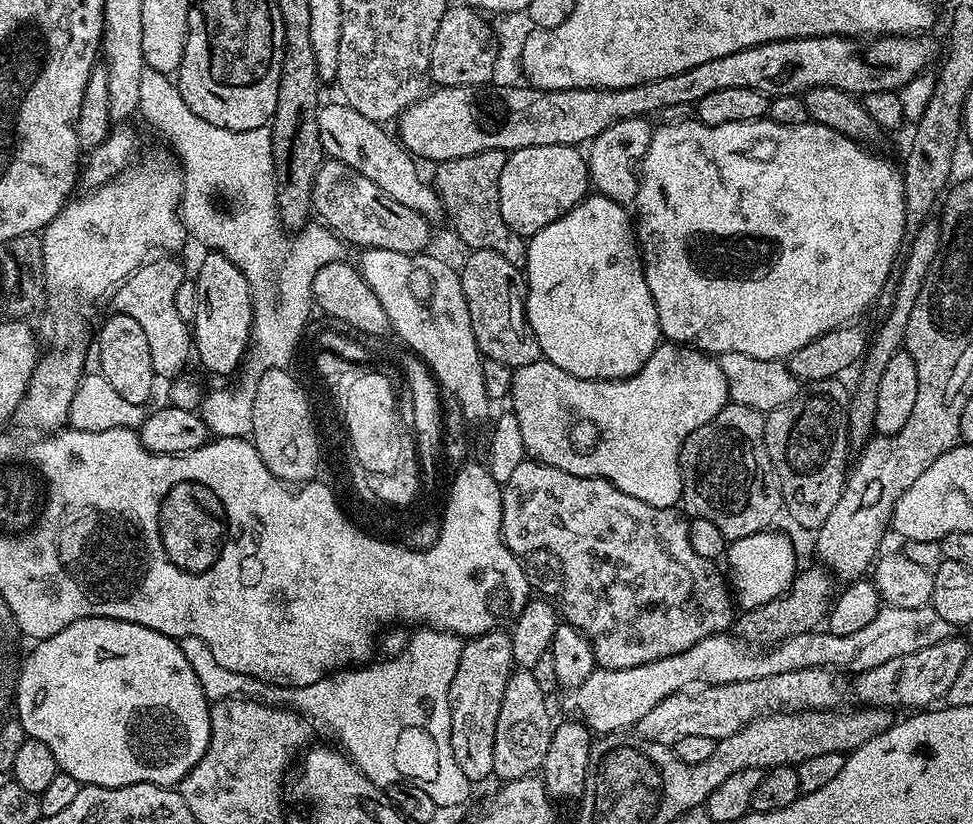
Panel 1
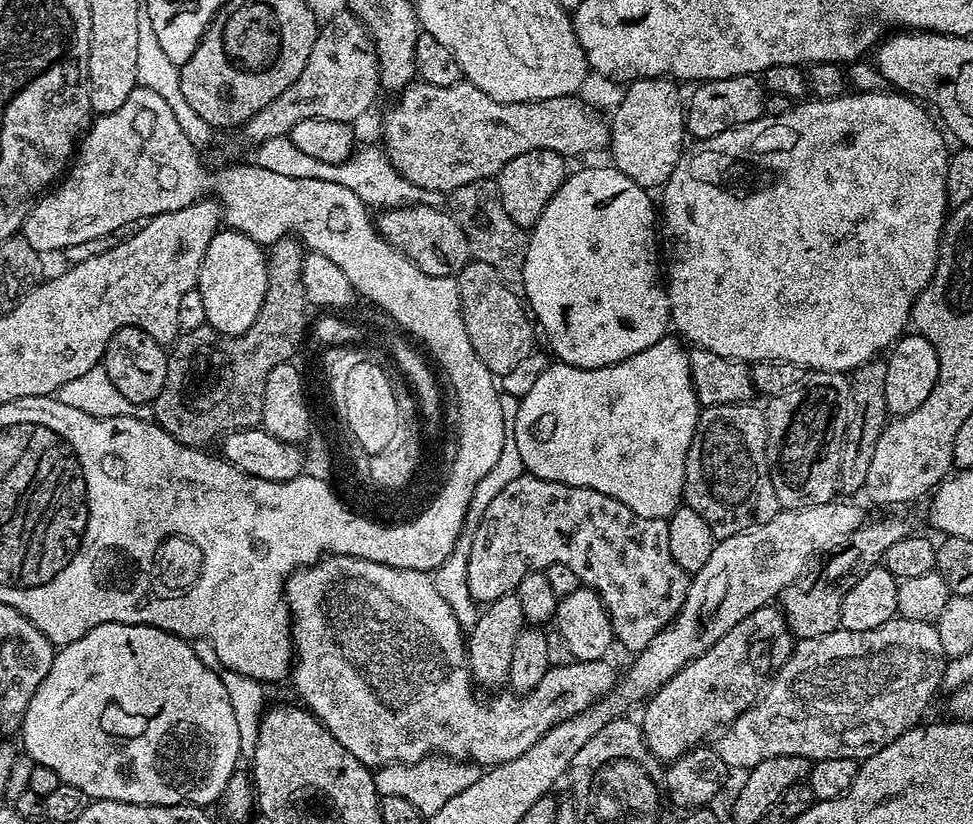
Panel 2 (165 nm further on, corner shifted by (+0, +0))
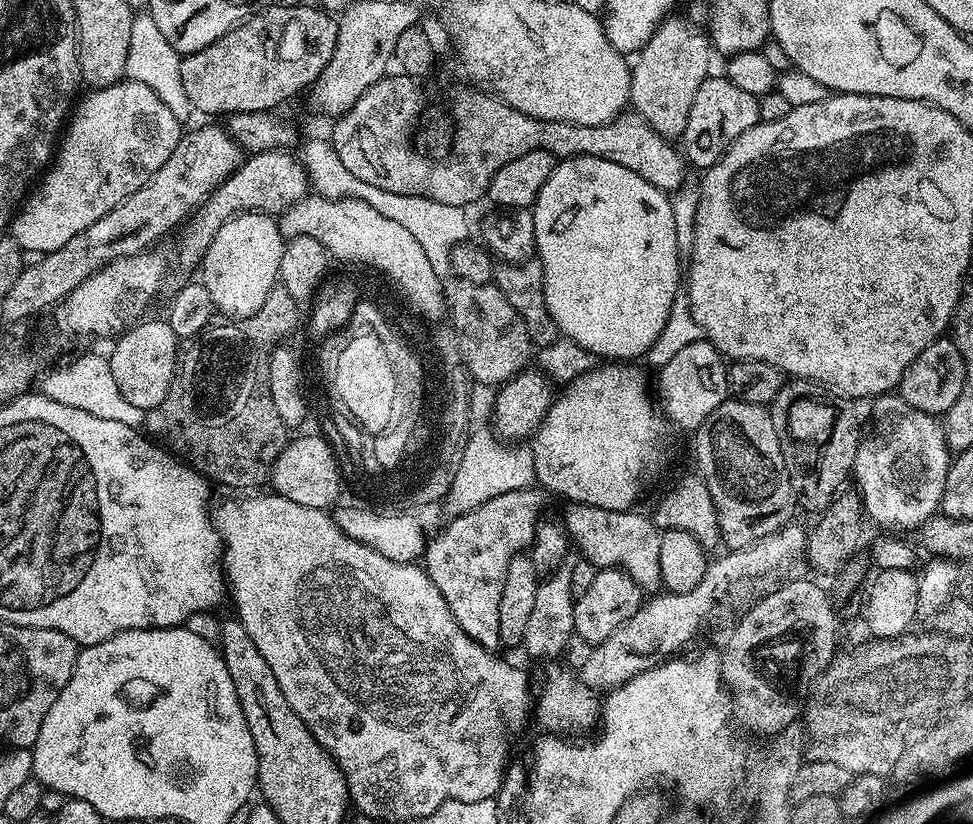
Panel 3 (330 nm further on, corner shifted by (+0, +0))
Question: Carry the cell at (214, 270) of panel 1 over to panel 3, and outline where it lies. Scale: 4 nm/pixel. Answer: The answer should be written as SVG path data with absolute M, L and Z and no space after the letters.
M243 212L218 234L214 234L214 242L206 250L198 272L206 290L210 290L213 309L220 308L228 318L249 316L262 310L262 302L266 302L266 294L277 287L282 266L282 250L286 237L280 231L280 225L275 215L267 212Z

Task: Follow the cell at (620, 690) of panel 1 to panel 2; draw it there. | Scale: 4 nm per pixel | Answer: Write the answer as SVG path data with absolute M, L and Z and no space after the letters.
M327 555L314 564L297 568L288 577L284 585L284 599L288 605L288 615L292 617L294 663L290 681L292 680L293 686L296 687L297 694L304 699L301 701L308 711L324 725L326 730L330 730L330 734L334 734L334 738L338 738L338 742L342 742L342 746L346 746L346 750L350 750L350 754L354 754L354 758L358 758L358 762L362 762L370 770L383 768L386 764L413 764L423 760L425 756L439 753L441 750L447 750L449 753L461 752L465 756L461 757L473 765L495 766L502 762L510 762L514 758L526 754L526 750L530 750L530 746L534 746L534 742L542 739L555 724L560 724L564 720L569 720L580 712L584 712L596 701L609 695L618 684L618 676L616 678L616 672L608 665L607 659L578 660L560 664L557 668L556 665L549 667L548 672L542 674L542 682L538 682L538 686L534 686L534 690L525 692L523 695L504 690L496 694L501 694L501 696L494 697L492 701L479 700L472 693L473 685L470 683L468 671L466 636L458 618L454 618L454 610L438 594L431 575L426 572L418 572L413 568L395 568L353 556Z

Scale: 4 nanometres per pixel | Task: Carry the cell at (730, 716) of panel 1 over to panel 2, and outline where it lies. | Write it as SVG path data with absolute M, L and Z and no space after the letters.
M893 618L874 630L839 627L830 634L800 640L793 647L791 658L768 681L760 699L715 737L716 753L729 770L747 770L775 756L806 756L813 761L822 758L866 761L878 754L882 746L894 742L894 738L925 719L924 711L932 695L941 689L945 663L942 638L935 623Z

